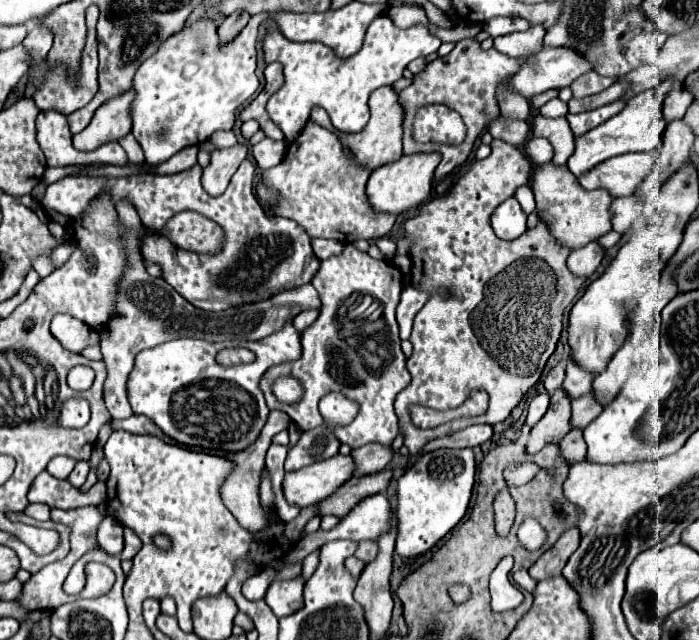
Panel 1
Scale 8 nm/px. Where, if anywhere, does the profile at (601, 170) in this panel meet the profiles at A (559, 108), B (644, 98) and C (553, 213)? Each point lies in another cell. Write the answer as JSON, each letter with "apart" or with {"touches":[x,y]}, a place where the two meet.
{"A":"apart","B":{"touches":[610,158]},"C":{"touches":[593,189]}}

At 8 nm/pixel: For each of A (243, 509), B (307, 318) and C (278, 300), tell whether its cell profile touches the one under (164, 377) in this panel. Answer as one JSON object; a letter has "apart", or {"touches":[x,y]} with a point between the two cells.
{"A":{"touches":[238,450]},"B":{"touches":[295,329]},"C":{"touches":[190,337]}}

